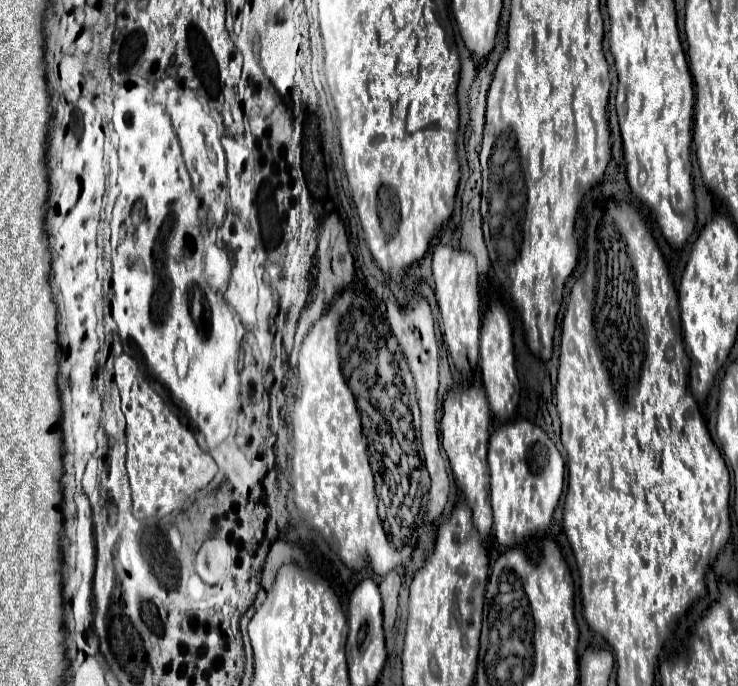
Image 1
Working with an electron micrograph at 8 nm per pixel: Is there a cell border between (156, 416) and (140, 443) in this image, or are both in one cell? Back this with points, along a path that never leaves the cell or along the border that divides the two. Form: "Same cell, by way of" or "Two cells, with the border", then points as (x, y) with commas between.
Same cell, by way of (158, 429), (153, 437)

